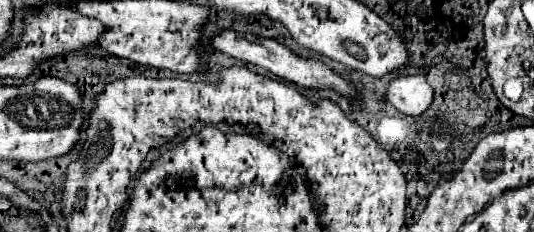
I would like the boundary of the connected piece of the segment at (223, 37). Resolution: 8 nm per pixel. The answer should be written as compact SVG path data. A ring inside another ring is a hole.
M225 30L221 32L219 36L213 36L211 40L211 46L219 52L225 52L237 60L243 60L247 64L255 64L255 66L261 66L265 70L269 70L271 74L279 76L279 78L285 78L289 82L295 82L299 86L305 86L305 88L333 88L337 90L339 94L345 94L345 96L355 96L355 88L349 86L341 76L337 76L331 68L327 68L325 64L317 62L317 60L309 60L309 58L301 58L297 54L293 54L291 50L287 50L285 46L281 46L279 42L271 40L271 38L261 38L261 36L255 36L255 34L245 34L245 32L235 32L235 30Z

